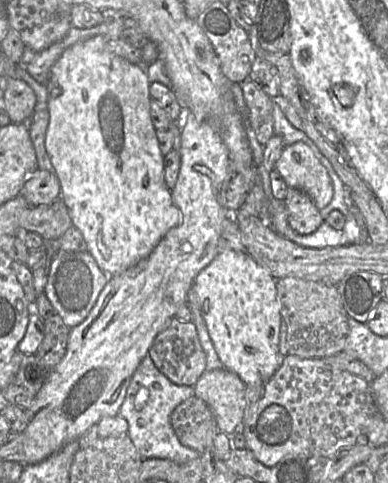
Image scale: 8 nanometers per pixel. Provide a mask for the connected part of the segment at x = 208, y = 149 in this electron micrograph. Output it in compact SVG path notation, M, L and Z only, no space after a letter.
M182 107L177 125L181 128L181 166L171 192L173 203L181 213L181 222L165 234L149 256L123 273L109 277L89 315L71 328L65 356L52 369L30 407L25 409L28 423L22 432L23 448L19 453L19 462L22 464L37 464L47 459L66 444L77 440L90 426L98 424L101 418L119 413L135 370L147 356L156 336L168 326L178 309L187 304L187 294L195 277L218 254L218 239L224 221L236 215L223 206L231 163L229 151L218 130L211 123L199 121L187 109L182 111Z

